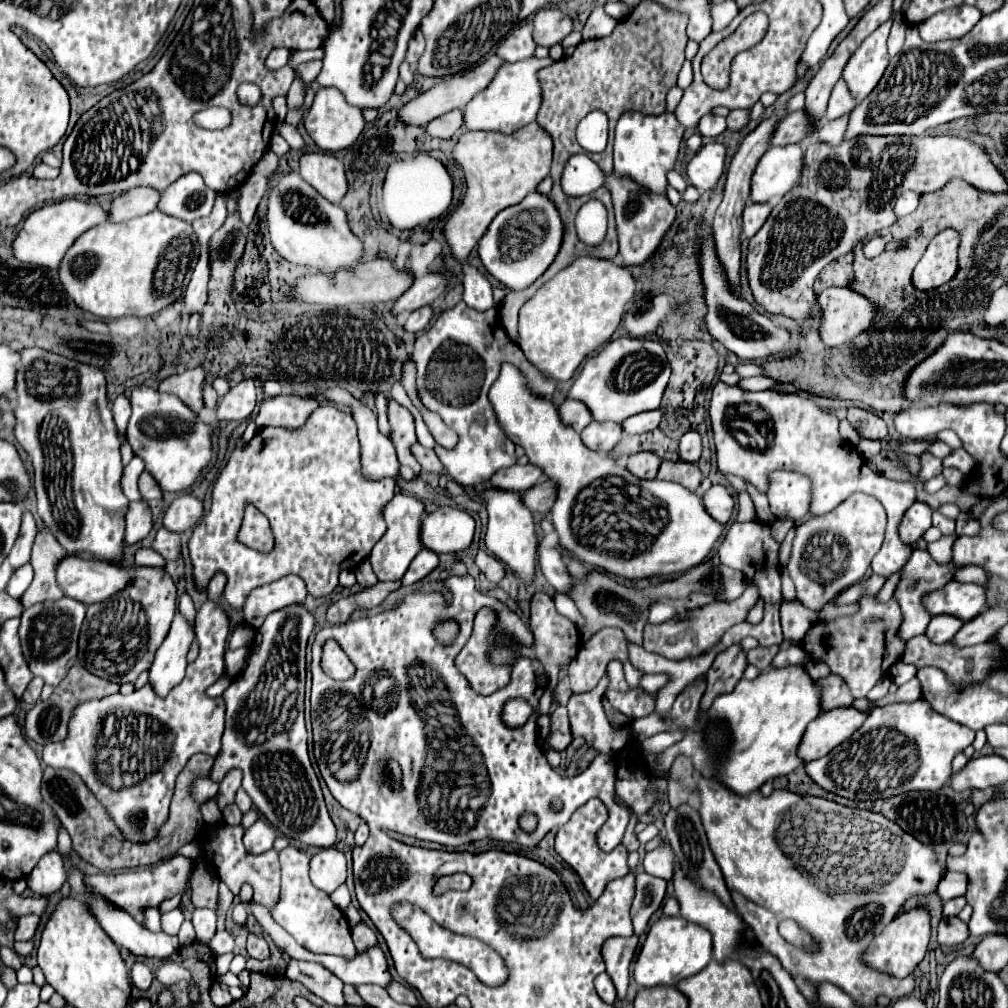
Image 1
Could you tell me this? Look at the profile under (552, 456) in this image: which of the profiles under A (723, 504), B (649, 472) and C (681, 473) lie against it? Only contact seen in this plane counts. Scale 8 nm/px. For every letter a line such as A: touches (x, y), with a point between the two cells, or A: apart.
A: touches (709, 514)
B: touches (637, 476)
C: touches (676, 483)

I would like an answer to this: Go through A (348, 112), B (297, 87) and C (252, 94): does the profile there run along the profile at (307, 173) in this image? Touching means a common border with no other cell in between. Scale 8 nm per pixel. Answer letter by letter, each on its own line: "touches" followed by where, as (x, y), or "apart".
A: touches (326, 151)
B: apart
C: apart

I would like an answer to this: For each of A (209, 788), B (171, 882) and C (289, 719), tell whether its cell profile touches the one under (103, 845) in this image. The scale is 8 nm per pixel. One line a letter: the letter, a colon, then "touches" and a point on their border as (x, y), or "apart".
A: touches (191, 787)
B: touches (136, 867)
C: touches (211, 767)

